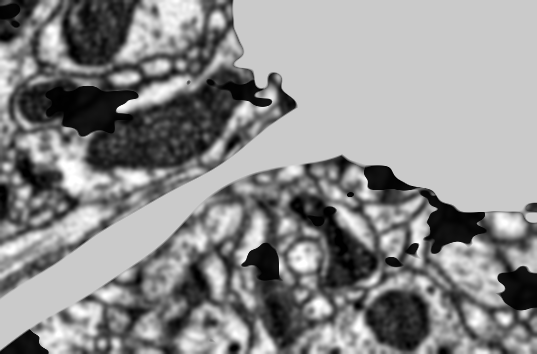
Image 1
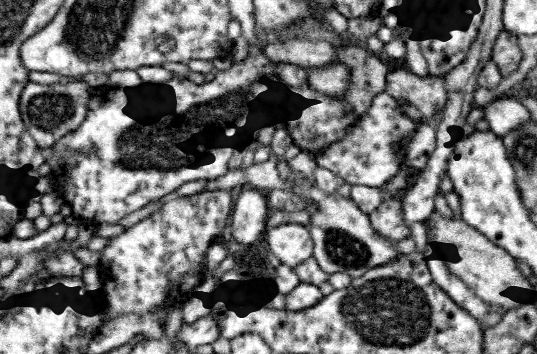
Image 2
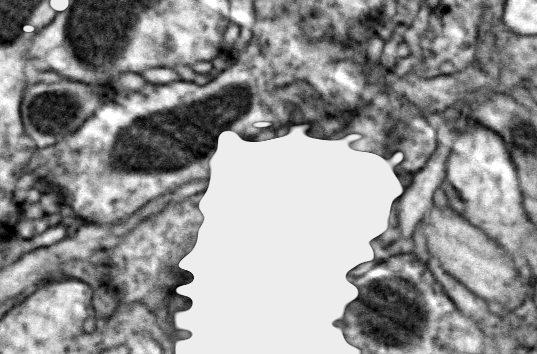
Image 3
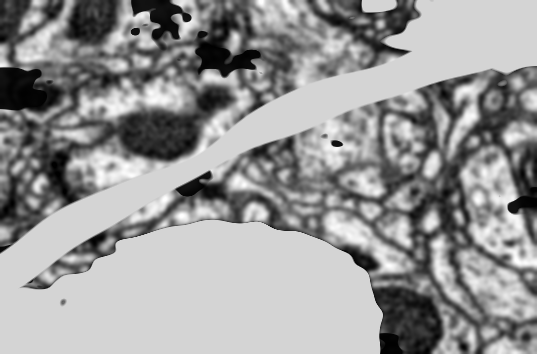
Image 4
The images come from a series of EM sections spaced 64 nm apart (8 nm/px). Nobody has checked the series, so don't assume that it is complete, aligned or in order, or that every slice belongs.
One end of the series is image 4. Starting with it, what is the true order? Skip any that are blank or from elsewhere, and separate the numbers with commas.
4, 2, 3, 1

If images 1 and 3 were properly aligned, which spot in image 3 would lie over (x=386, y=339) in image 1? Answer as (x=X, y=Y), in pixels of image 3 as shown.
(x=380, y=330)

